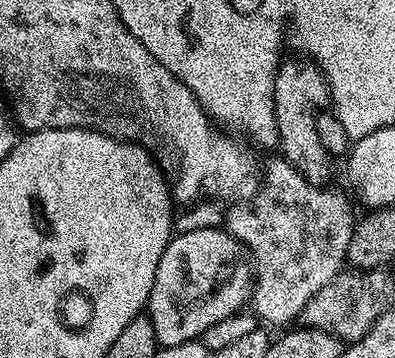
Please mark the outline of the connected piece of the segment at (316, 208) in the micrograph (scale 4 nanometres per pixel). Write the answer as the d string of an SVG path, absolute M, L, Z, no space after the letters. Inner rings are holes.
M278 159L268 162L263 172L263 185L248 204L230 205L232 208L227 212L225 223L226 231L239 239L253 261L253 287L249 304L255 315L267 326L290 325L298 321L305 302L309 302L309 298L313 298L317 290L325 286L325 282L344 271L349 238L357 223L357 216L351 213L350 202L341 193L331 188L318 188L292 161Z

